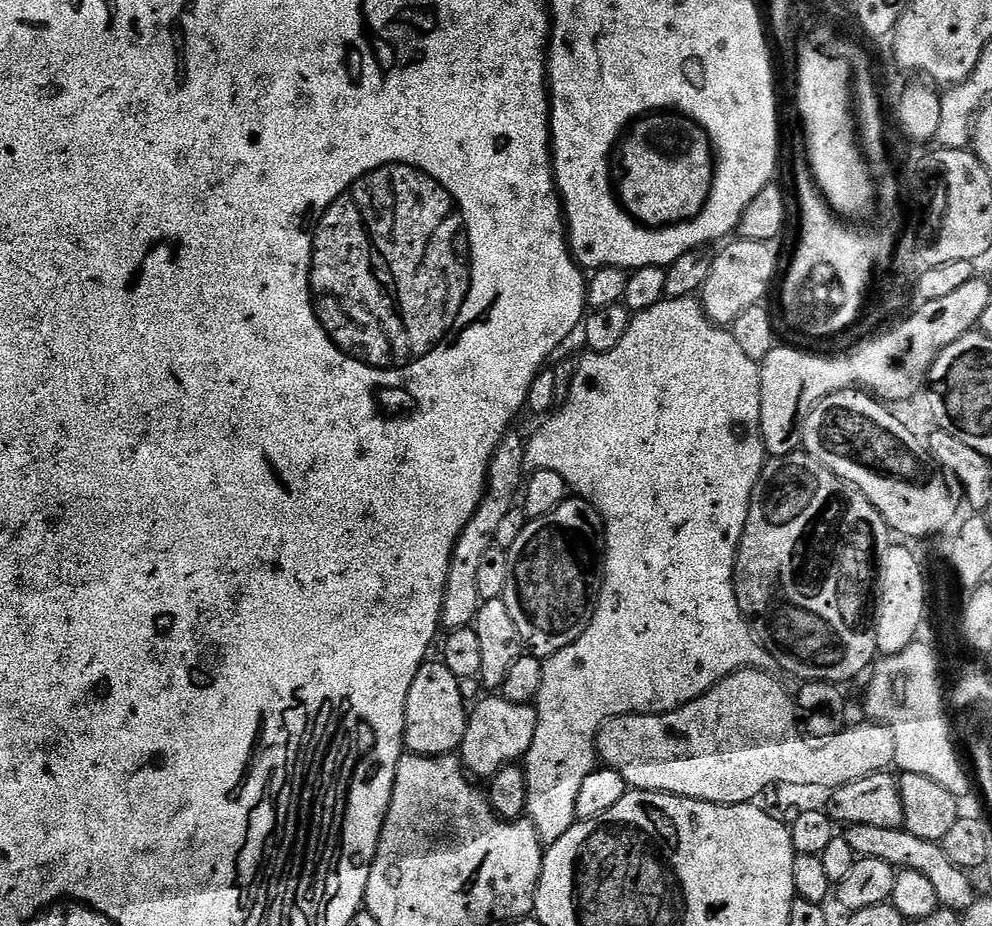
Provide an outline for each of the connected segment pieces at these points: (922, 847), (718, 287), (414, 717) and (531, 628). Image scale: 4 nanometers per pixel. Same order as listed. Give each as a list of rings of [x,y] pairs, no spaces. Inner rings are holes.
[[[849,824],[846,835],[850,846],[854,846],[854,854],[858,858],[861,856],[882,858],[882,862],[890,862],[897,870],[909,868],[918,870],[918,874],[926,874],[926,878],[930,878],[930,883],[934,885],[934,891],[938,894],[943,907],[963,910],[971,906],[974,893],[972,893],[972,884],[968,881],[969,873],[963,868],[954,866],[950,858],[946,858],[939,844],[926,842],[922,838],[914,838],[914,834],[904,831],[903,828],[882,830],[882,826]]]
[[[739,238],[728,243],[723,245],[725,248],[721,252],[717,251],[713,255],[710,278],[706,278],[704,287],[698,293],[698,299],[704,306],[704,313],[717,326],[731,326],[738,318],[738,314],[742,314],[742,310],[748,310],[750,306],[761,303],[772,284],[772,279],[774,284],[778,276],[772,244]]]
[[[426,662],[414,674],[404,715],[404,747],[414,756],[451,756],[468,729],[469,709],[462,698],[457,676],[443,662]]]
[[[579,498],[563,500],[557,508],[550,510],[550,514],[529,519],[522,534],[518,534],[518,542],[508,549],[510,579],[502,599],[518,625],[521,645],[531,655],[553,656],[584,633],[596,612],[596,600],[600,596],[605,547],[604,519],[592,503]]]

